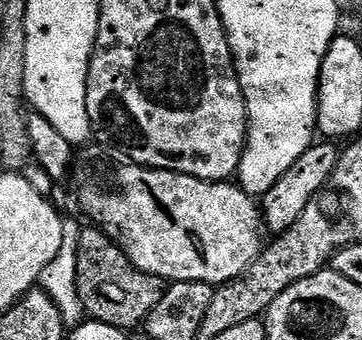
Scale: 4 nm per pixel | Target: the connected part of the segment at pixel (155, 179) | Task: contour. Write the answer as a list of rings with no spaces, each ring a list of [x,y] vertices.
[[[99,152],[92,156],[78,157],[77,163],[73,168],[73,180],[75,176],[75,192],[79,195],[79,204],[83,207],[83,212],[88,216],[90,223],[95,226],[102,226],[107,235],[116,241],[124,254],[133,262],[135,268],[141,269],[150,276],[160,276],[162,280],[168,282],[205,282],[212,286],[218,286],[235,280],[244,272],[250,264],[258,258],[260,252],[265,247],[265,225],[261,215],[260,205],[256,197],[244,192],[235,182],[216,182],[214,180],[198,180],[192,176],[186,176],[180,172],[166,172],[160,168],[144,168],[142,164],[132,164],[122,162],[123,164],[114,164],[111,160],[103,160]]]

